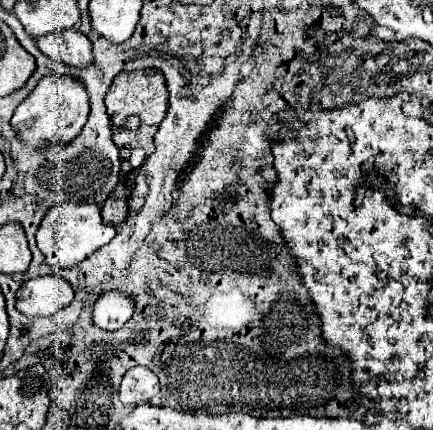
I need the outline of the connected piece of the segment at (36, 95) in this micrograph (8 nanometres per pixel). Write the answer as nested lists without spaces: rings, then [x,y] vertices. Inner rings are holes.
[[[50,75],[44,77],[38,87],[16,107],[10,125],[20,135],[20,141],[32,145],[34,149],[50,149],[52,145],[68,145],[76,135],[80,135],[88,113],[90,103],[84,85],[70,77]]]

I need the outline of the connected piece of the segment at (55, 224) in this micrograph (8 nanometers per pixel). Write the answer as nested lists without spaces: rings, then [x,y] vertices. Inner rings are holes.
[[[58,203],[54,205],[40,223],[36,241],[46,257],[46,263],[60,269],[72,269],[86,257],[96,253],[100,247],[108,245],[116,235],[116,229],[102,223],[100,207],[92,203]]]

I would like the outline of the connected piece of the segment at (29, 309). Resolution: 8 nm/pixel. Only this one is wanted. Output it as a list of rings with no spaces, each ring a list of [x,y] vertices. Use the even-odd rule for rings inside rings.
[[[56,275],[34,277],[16,293],[16,309],[28,317],[48,317],[68,307],[74,299],[70,283]]]

